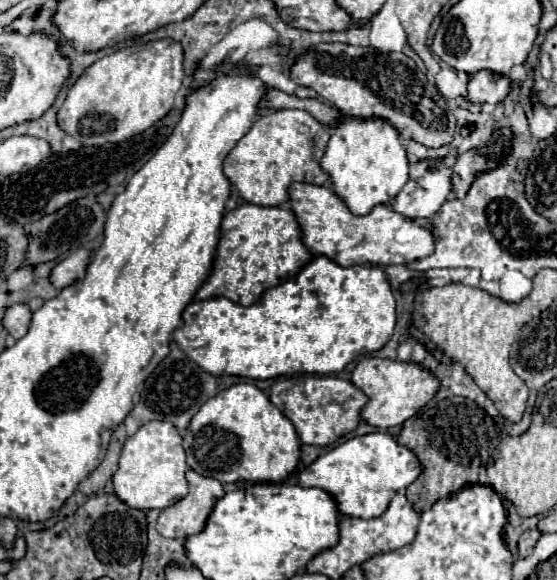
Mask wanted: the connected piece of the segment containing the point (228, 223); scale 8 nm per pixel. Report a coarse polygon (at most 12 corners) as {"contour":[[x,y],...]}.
{"contour":[[288,208],[228,212],[194,300],[252,306],[312,258]]}

